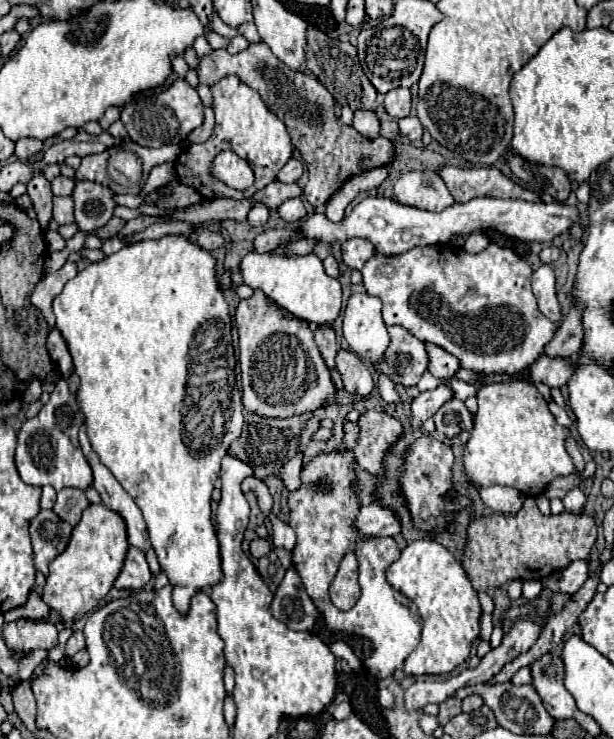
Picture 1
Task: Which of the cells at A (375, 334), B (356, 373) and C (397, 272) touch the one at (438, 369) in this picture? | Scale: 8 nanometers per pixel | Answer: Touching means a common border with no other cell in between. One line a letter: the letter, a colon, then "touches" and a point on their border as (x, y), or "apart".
A: apart
B: apart
C: touches (445, 350)

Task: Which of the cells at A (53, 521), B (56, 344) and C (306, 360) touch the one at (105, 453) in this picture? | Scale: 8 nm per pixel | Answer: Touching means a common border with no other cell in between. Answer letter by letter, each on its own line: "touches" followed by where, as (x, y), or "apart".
A: apart
B: touches (66, 346)
C: touches (241, 398)

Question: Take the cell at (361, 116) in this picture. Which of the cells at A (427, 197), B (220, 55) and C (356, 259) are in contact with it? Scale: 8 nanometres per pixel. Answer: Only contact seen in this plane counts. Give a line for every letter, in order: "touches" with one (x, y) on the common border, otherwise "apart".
A: apart
B: touches (363, 134)
C: apart

